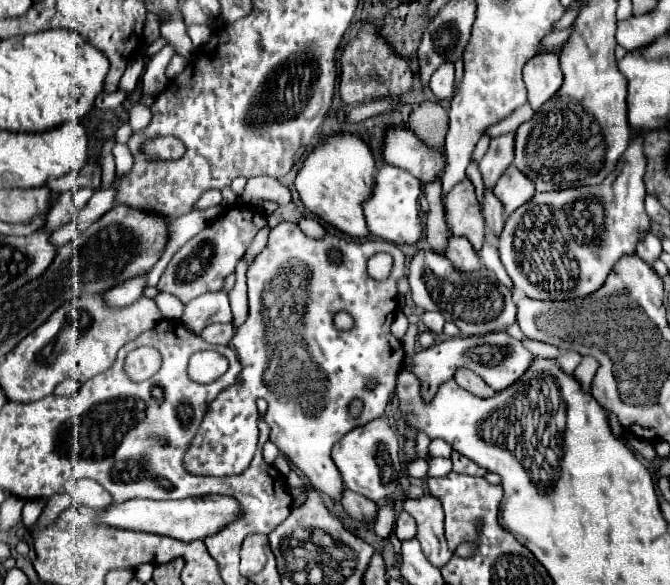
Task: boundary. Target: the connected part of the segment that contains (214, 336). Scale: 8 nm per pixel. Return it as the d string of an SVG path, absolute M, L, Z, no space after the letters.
M210 324L206 330L200 334L208 344L228 344L234 336L234 326L232 324Z

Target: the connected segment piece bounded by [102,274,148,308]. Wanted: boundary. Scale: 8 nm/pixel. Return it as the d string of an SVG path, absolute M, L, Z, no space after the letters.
M142 274L138 278L128 278L126 282L120 282L118 286L114 286L114 290L106 290L102 294L102 298L106 298L106 304L112 308L124 308L130 306L132 302L136 302L144 288L146 288L146 278L148 274Z

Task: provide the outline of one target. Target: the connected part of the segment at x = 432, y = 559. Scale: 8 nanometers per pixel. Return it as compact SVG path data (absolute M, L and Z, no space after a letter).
M426 494L422 498L404 498L402 510L412 514L418 522L418 534L422 552L428 556L428 562L442 568L450 560L450 550L444 538L444 514L438 498Z

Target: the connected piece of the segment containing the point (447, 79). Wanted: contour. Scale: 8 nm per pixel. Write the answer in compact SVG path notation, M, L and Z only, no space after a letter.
M446 60L430 78L430 88L432 88L434 96L440 100L450 100L454 94L454 80L455 63L453 60Z

